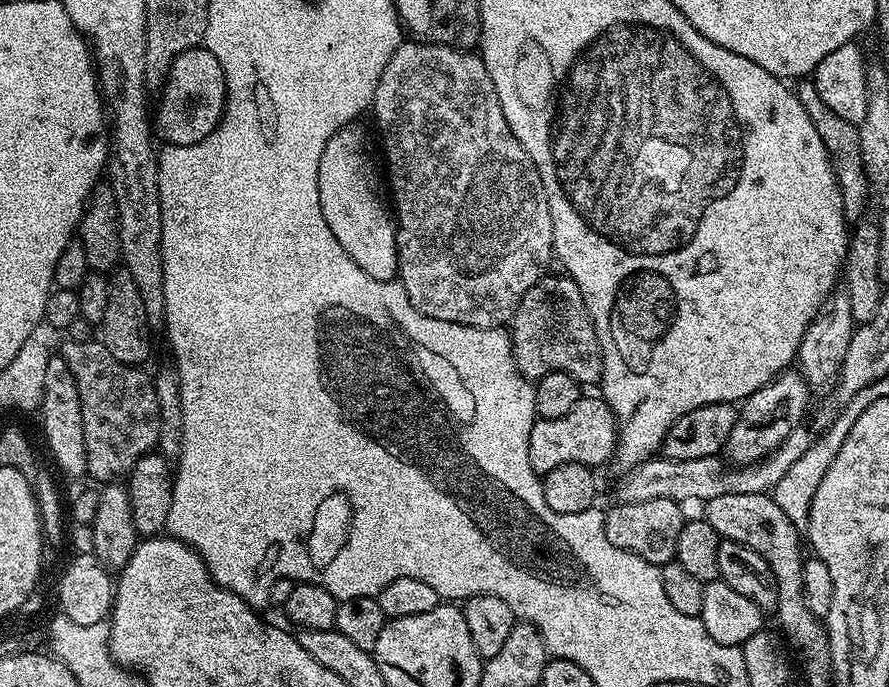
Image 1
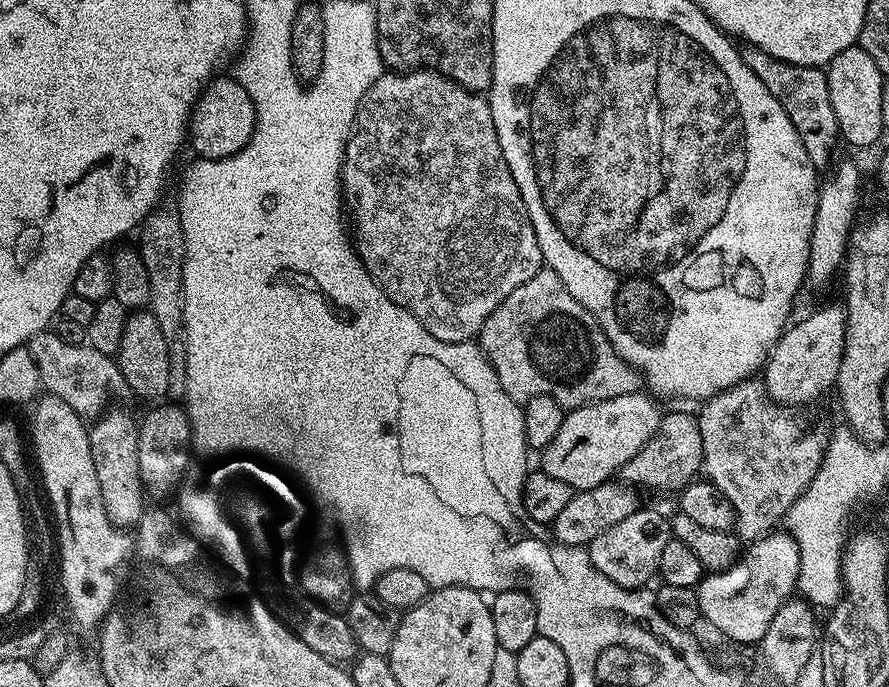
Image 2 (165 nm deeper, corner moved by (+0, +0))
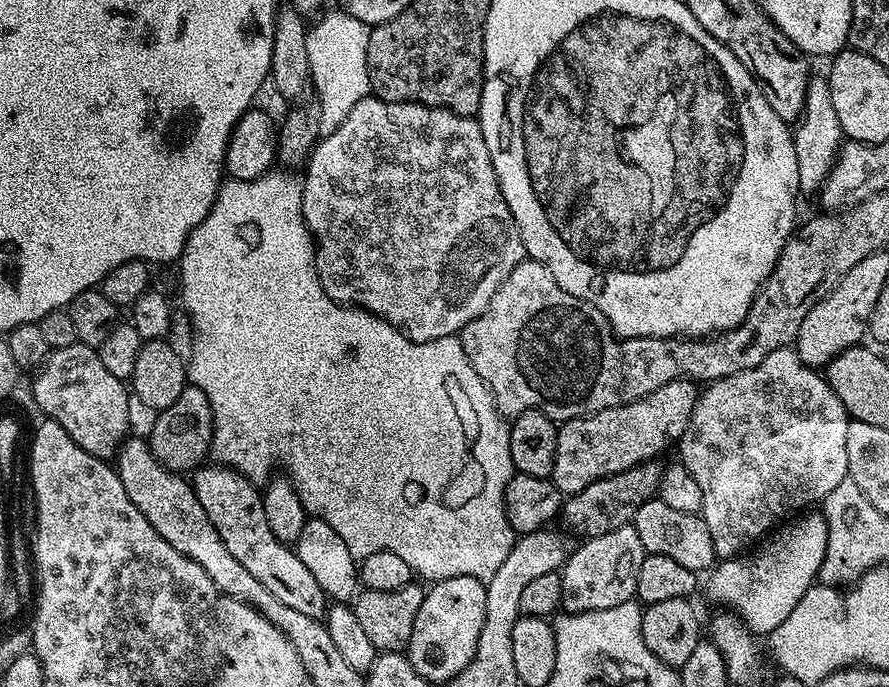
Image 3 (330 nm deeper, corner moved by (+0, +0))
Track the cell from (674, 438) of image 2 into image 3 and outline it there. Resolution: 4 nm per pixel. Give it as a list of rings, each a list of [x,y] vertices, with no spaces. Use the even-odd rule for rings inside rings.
[[[656,462],[635,464],[630,470],[622,470],[618,474],[586,486],[586,490],[571,493],[565,499],[562,509],[562,521],[564,520],[565,524],[563,527],[569,533],[577,532],[580,538],[587,538],[598,534],[610,534],[610,530],[618,530],[631,524],[632,519],[638,514],[638,506],[642,506],[642,502],[653,499],[659,493],[662,468],[658,465]]]

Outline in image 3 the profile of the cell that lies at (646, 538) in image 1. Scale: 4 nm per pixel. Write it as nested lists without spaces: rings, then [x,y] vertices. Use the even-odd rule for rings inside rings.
[[[631,524],[618,530],[610,530],[610,534],[589,536],[580,542],[577,548],[575,545],[568,553],[564,567],[559,571],[562,578],[563,611],[569,613],[610,610],[633,599],[645,555],[642,538],[638,538],[638,530]]]

